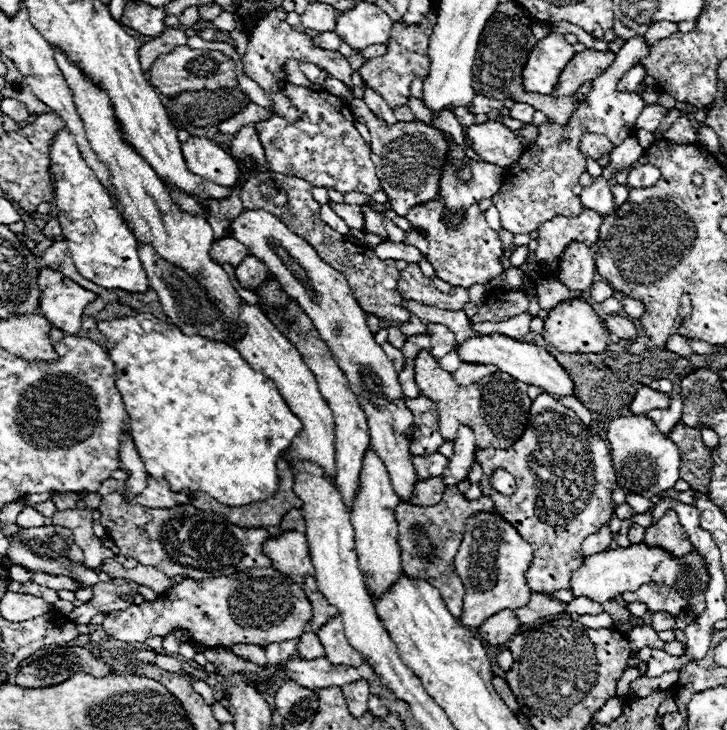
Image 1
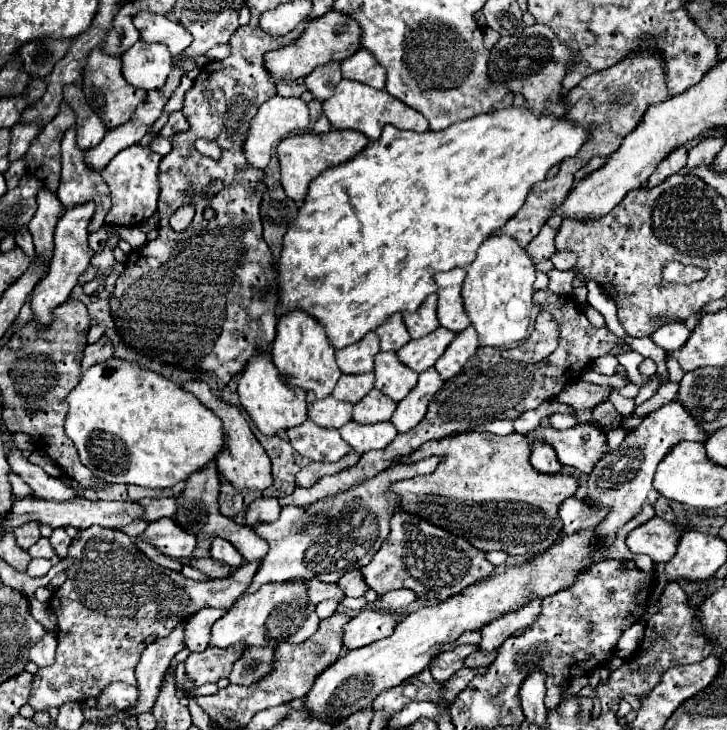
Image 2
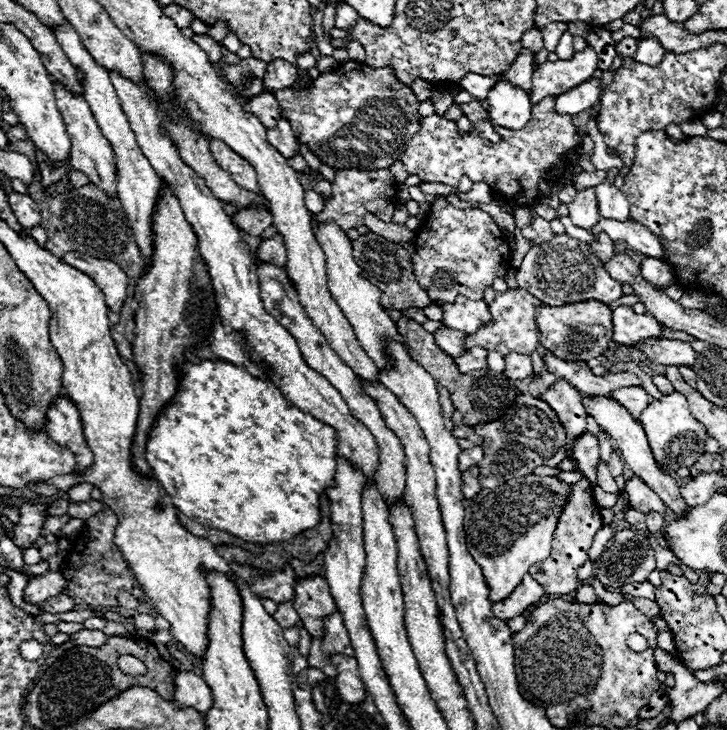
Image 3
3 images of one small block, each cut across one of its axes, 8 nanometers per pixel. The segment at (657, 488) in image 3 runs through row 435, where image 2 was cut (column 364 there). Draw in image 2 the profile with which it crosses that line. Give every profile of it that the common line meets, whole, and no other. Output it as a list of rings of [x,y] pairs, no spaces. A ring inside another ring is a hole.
[[[364,608],[344,626],[342,642],[350,650],[368,646],[380,638],[390,636],[394,632],[394,626],[396,626],[396,618],[392,612],[380,608]]]

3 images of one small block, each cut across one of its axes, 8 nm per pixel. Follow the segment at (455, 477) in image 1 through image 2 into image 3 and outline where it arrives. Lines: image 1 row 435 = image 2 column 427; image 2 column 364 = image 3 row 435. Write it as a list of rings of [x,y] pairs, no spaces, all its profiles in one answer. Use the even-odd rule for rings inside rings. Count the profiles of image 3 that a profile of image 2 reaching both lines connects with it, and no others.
[[[518,394],[516,404],[496,422],[476,424],[474,430],[484,438],[484,460],[478,464],[478,480],[482,488],[496,488],[512,478],[530,474],[536,466],[556,466],[566,458],[566,434],[556,412],[530,394]]]

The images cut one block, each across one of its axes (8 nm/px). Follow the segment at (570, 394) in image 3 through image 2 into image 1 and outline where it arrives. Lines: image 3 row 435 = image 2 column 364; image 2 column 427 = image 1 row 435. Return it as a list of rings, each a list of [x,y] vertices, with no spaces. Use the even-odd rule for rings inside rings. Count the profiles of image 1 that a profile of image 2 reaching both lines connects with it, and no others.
[[[540,394],[536,400],[532,400],[528,424],[520,440],[516,440],[508,450],[500,448],[478,450],[476,460],[480,460],[480,466],[484,470],[484,476],[480,480],[482,494],[492,496],[494,508],[498,512],[504,512],[504,518],[512,520],[520,536],[524,536],[524,540],[528,540],[534,548],[532,568],[528,568],[526,572],[530,588],[534,592],[568,590],[572,572],[578,570],[580,564],[584,562],[584,556],[580,552],[584,538],[590,536],[592,532],[598,532],[600,526],[608,524],[612,516],[612,490],[616,488],[616,472],[612,466],[608,444],[596,432],[586,428],[570,408],[562,406],[550,394]],[[496,468],[504,468],[516,478],[516,496],[502,496],[492,488],[490,478]]]

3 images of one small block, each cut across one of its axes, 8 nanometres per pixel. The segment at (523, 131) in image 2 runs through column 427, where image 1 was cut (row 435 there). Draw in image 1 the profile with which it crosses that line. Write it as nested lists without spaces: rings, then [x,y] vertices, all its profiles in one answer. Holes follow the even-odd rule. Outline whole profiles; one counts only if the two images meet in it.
[[[136,314],[136,316],[130,316],[130,318],[122,318],[122,320],[116,318],[116,320],[108,320],[108,322],[98,322],[98,330],[108,340],[108,354],[110,354],[110,360],[116,364],[116,388],[120,390],[122,400],[124,400],[124,408],[128,412],[130,434],[134,438],[136,450],[138,450],[138,454],[140,454],[140,458],[146,466],[146,472],[150,476],[154,476],[156,480],[164,478],[170,484],[172,492],[182,492],[182,490],[206,492],[208,496],[220,500],[220,504],[226,504],[226,506],[232,506],[232,508],[240,508],[240,506],[246,506],[246,504],[266,500],[266,498],[270,498],[278,492],[280,478],[278,478],[278,472],[276,472],[276,460],[280,458],[280,452],[284,452],[292,444],[296,434],[302,430],[302,422],[292,414],[292,410],[288,408],[288,404],[284,402],[284,398],[280,396],[278,388],[274,386],[274,382],[270,378],[266,378],[258,370],[252,370],[246,364],[246,360],[232,346],[228,346],[224,342],[208,340],[208,338],[198,336],[198,334],[186,336],[178,328],[170,328],[168,324],[160,322],[154,316]]]

